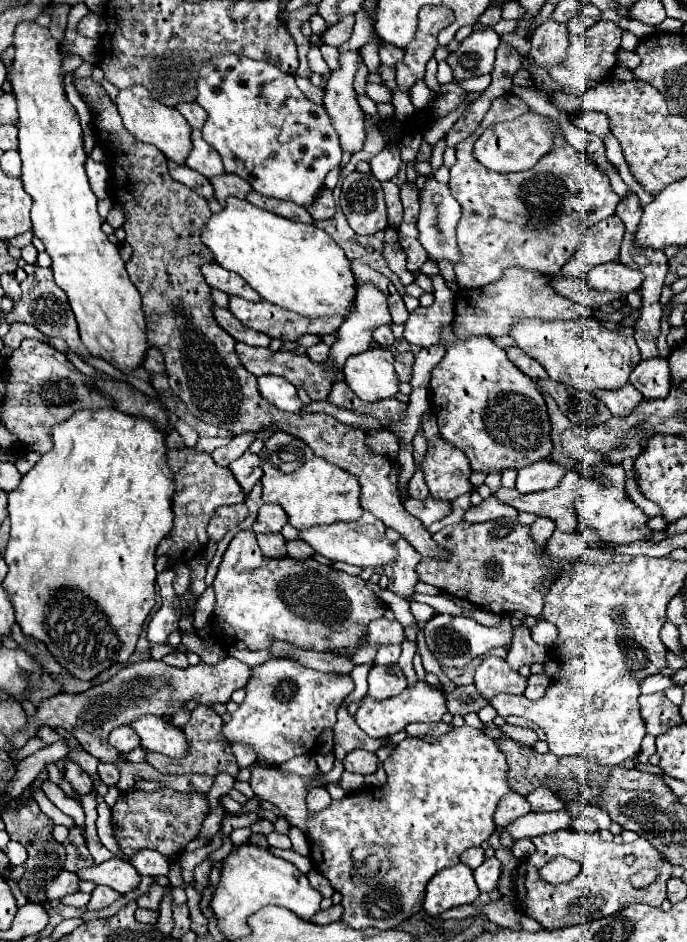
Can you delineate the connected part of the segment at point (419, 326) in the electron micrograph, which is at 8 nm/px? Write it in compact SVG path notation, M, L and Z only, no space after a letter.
M441 274L430 275L433 288L435 288L435 302L429 308L417 308L409 314L405 322L405 340L417 344L421 348L433 346L441 342L441 330L451 324L453 320L453 294L445 286Z

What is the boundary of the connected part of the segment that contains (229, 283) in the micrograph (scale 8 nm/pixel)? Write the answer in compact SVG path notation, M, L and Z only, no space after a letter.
M205 264L203 268L203 276L207 280L207 284L215 290L221 290L225 292L227 296L241 296L245 300L253 300L253 302L259 302L261 296L239 276L239 274L233 274L225 268L221 268L219 264Z

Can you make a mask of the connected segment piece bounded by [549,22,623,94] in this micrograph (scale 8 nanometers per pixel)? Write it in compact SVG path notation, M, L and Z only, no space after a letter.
M595 22L581 36L571 36L571 40L569 40L571 44L569 44L569 50L567 50L569 52L567 60L561 66L551 68L549 74L553 76L553 80L557 84L561 84L561 88L567 94L583 94L589 78L601 80L601 76L605 78L607 74L613 72L613 68L617 64L615 54L617 54L619 44L621 44L621 34L623 34L623 30L615 22Z

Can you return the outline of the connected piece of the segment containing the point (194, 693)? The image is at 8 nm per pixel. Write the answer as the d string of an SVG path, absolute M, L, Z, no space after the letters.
M227 656L215 666L199 662L197 666L187 666L183 670L175 666L167 666L163 660L145 658L135 664L127 664L117 674L113 674L109 680L93 684L89 690L79 694L57 694L53 698L43 700L37 706L37 712L33 716L27 716L27 724L23 730L15 732L9 738L9 744L13 750L19 750L27 744L29 738L37 734L41 726L61 726L67 732L73 734L73 738L79 740L83 750L87 750L91 756L95 756L101 762L117 762L119 752L109 746L107 738L113 728L121 724L131 724L133 720L153 714L159 718L173 716L177 710L195 710L197 706L211 706L215 702L225 704L229 696L243 688L249 680L249 666L241 664L239 660Z

